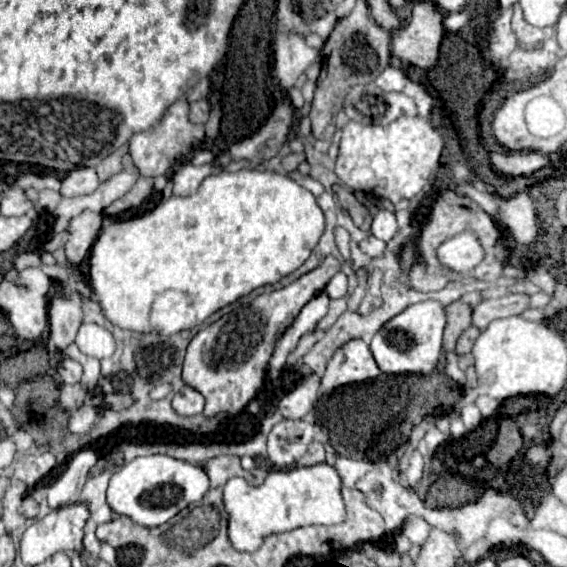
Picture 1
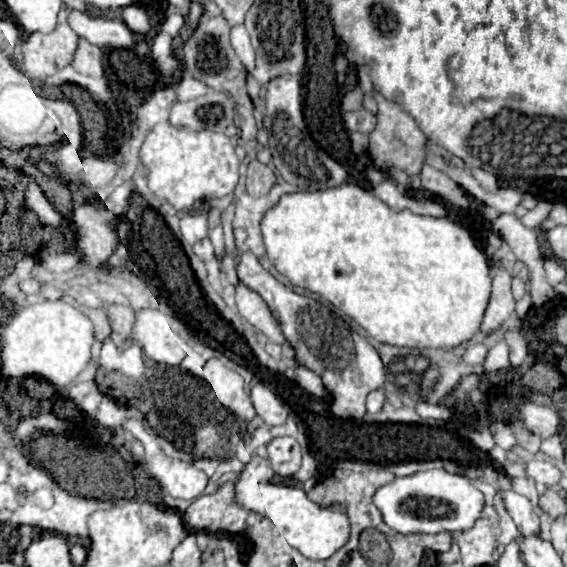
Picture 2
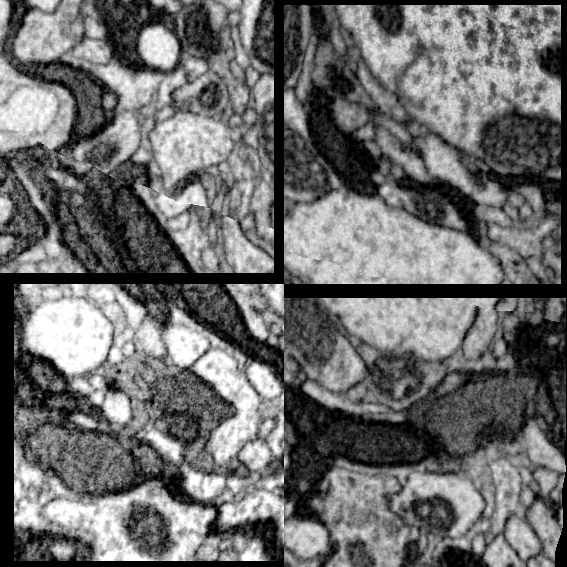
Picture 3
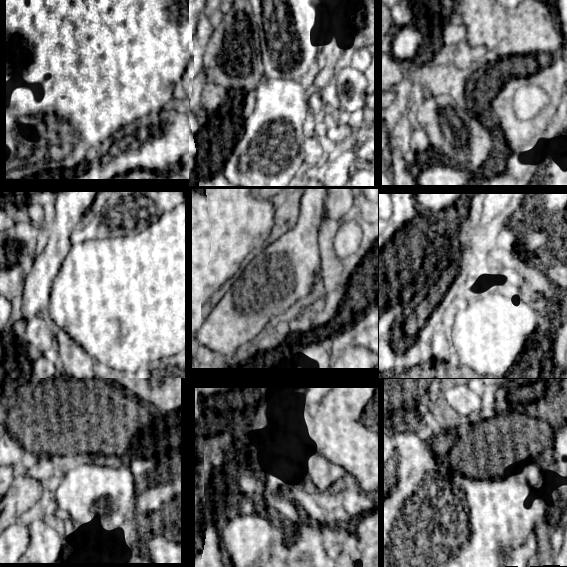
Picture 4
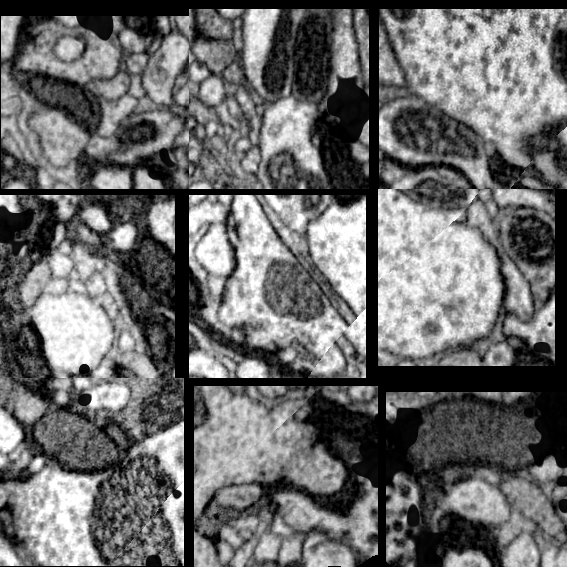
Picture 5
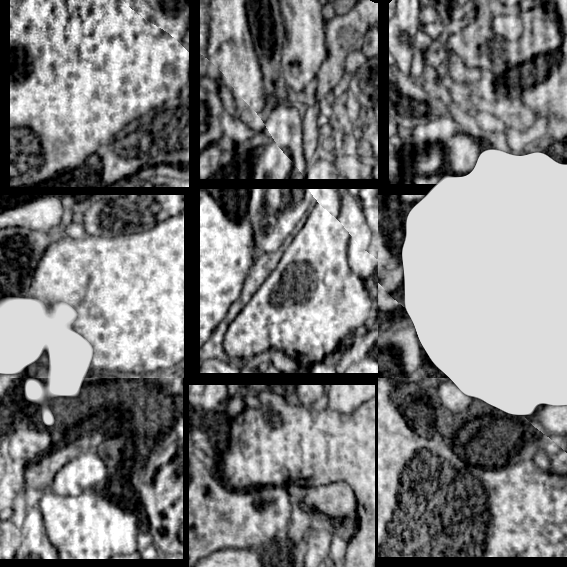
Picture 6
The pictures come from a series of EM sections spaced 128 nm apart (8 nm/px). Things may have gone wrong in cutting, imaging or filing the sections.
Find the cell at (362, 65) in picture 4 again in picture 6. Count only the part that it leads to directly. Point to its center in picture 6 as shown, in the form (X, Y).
(373, 42)

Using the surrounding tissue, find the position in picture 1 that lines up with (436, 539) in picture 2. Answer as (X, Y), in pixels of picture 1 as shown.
(135, 529)

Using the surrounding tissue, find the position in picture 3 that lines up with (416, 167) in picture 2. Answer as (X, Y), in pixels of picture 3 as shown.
(413, 164)

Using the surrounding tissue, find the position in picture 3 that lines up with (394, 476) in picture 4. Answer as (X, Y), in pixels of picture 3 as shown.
(182, 478)

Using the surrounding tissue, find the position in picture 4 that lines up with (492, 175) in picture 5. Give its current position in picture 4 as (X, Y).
(88, 174)

